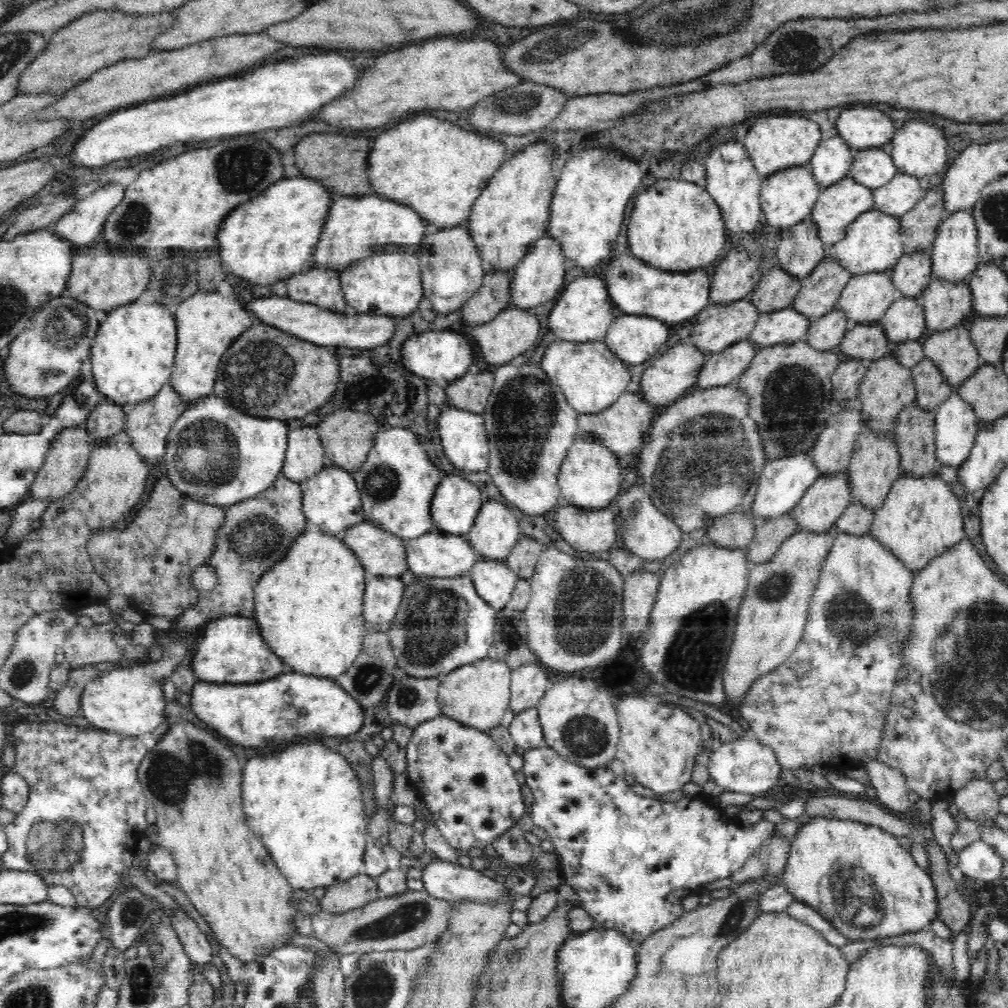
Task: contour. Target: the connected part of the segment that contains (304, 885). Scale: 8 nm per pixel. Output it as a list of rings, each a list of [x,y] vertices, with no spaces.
[[[318,742],[294,744],[276,754],[250,758],[242,778],[242,804],[248,824],[254,828],[254,834],[262,840],[292,889],[328,888],[363,873],[368,826],[362,791],[354,770],[337,750]]]

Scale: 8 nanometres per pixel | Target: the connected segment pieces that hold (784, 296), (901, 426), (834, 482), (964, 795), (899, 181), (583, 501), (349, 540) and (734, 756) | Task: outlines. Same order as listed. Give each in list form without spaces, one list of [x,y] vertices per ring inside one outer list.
[[[776,266],[758,282],[748,300],[756,305],[761,314],[790,308],[801,288],[801,282]]]
[[[912,403],[899,412],[893,436],[900,453],[900,473],[912,477],[931,475],[939,465],[936,458],[934,412]]]
[[[848,469],[824,473],[812,483],[789,515],[801,530],[822,534],[852,503]]]
[[[976,778],[966,782],[955,792],[954,803],[966,819],[988,818],[994,820],[1000,814],[1000,796],[994,791],[993,781],[986,778]]]
[[[896,173],[890,182],[873,190],[874,209],[901,217],[925,195],[918,179],[908,173]]]
[[[580,431],[568,448],[566,456],[557,474],[561,490],[561,501],[584,509],[610,507],[622,492],[620,482],[623,480],[619,457],[614,455],[606,445],[602,445],[592,433]]]
[[[370,521],[355,524],[338,536],[354,551],[367,576],[400,578],[409,569],[405,540]]]
[[[750,735],[739,737],[735,742],[724,743],[712,752],[708,764],[709,776],[718,786],[754,796],[767,794],[782,785],[782,770],[776,754]]]

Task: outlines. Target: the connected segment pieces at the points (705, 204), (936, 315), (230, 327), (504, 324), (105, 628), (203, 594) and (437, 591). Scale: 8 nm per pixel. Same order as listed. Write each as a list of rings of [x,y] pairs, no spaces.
[[[658,180],[636,196],[628,218],[628,244],[636,258],[662,270],[705,269],[718,260],[726,244],[722,211],[705,187],[684,180]]]
[[[934,276],[922,292],[920,302],[924,307],[927,333],[940,332],[962,324],[962,320],[973,309],[972,294],[966,281],[947,282]]]
[[[196,292],[183,300],[173,314],[177,325],[177,350],[168,382],[186,406],[213,395],[215,376],[222,355],[244,331],[258,323],[257,317],[244,307],[236,295]]]
[[[510,306],[499,313],[490,322],[476,325],[476,328],[472,330],[472,338],[470,338],[472,342],[476,342],[474,344],[477,351],[476,356],[484,358],[488,364],[496,364],[496,366],[508,361],[518,360],[518,358],[524,358],[524,352],[534,349],[538,334],[540,334],[538,316],[529,314],[526,309]]]
[[[113,617],[106,624],[71,628],[61,648],[65,656],[64,665],[75,669],[104,661],[123,660],[123,649],[112,637],[112,630],[118,626],[117,620]]]
[[[284,476],[254,498],[242,500],[225,508],[224,522],[218,528],[214,554],[206,560],[218,575],[214,590],[200,591],[194,608],[176,618],[179,638],[188,639],[204,622],[225,616],[238,615],[254,619],[254,587],[258,578],[270,570],[288,552],[290,545],[308,525],[303,511],[303,492],[300,483]]]
[[[469,573],[452,578],[419,577],[405,585],[400,608],[387,630],[397,667],[416,678],[441,678],[459,666],[486,658],[492,653],[496,613],[478,595]]]

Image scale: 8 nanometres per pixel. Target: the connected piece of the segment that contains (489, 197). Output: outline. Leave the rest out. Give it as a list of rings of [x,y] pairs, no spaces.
[[[538,141],[529,144],[524,150],[514,153],[505,160],[502,166],[491,176],[486,188],[475,200],[466,227],[470,237],[474,239],[480,257],[487,270],[494,272],[513,272],[516,264],[528,254],[530,245],[547,235],[550,222],[550,202],[556,188],[557,178],[552,172],[552,164],[560,158],[554,153],[554,145],[550,141]]]

